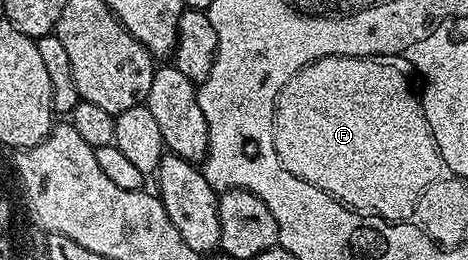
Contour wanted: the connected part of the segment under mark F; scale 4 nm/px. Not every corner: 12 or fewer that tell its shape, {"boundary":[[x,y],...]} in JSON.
{"boundary":[[324,56],[282,86],[279,162],[405,222],[443,172],[404,77]]}

